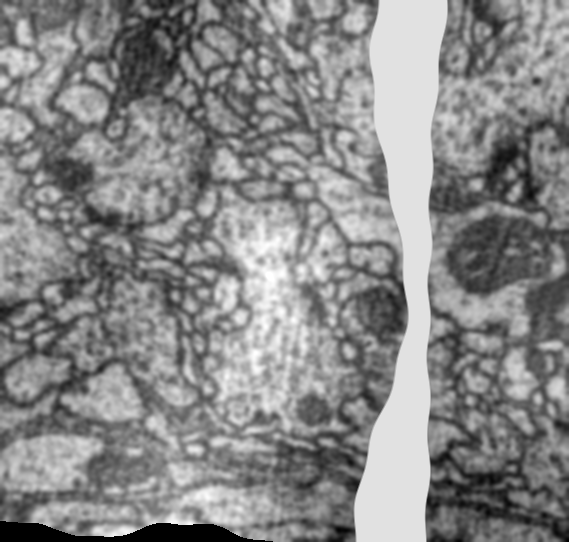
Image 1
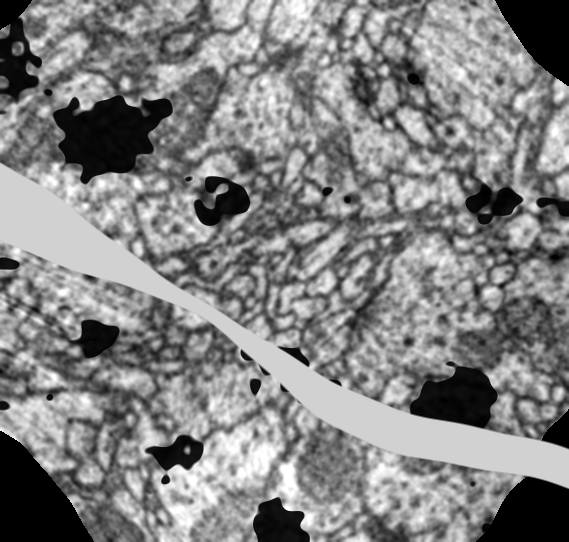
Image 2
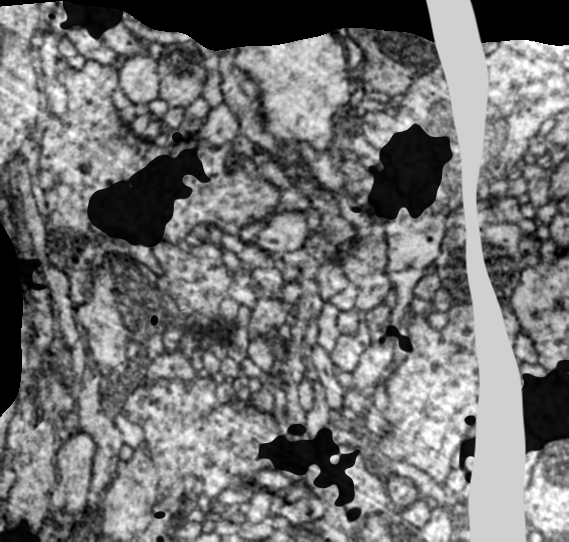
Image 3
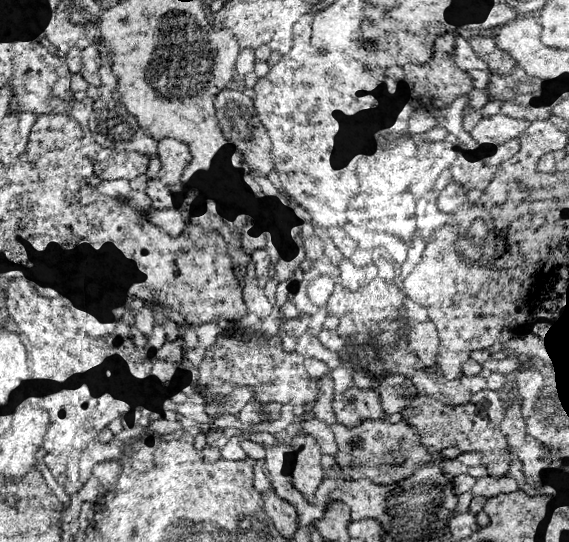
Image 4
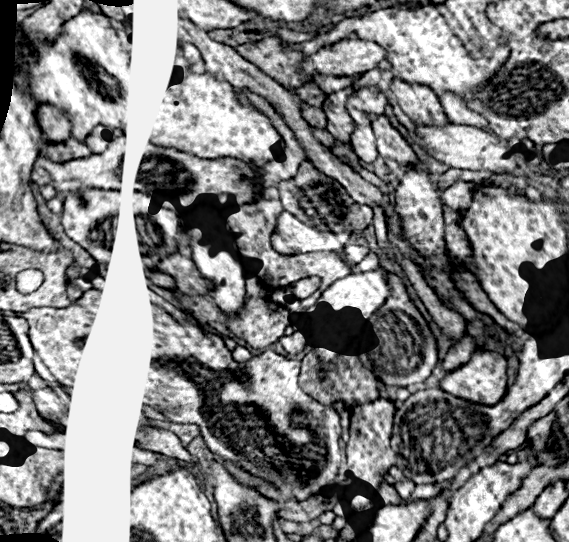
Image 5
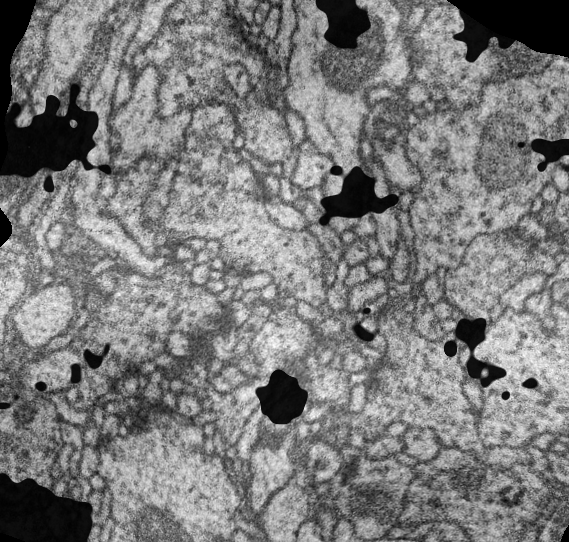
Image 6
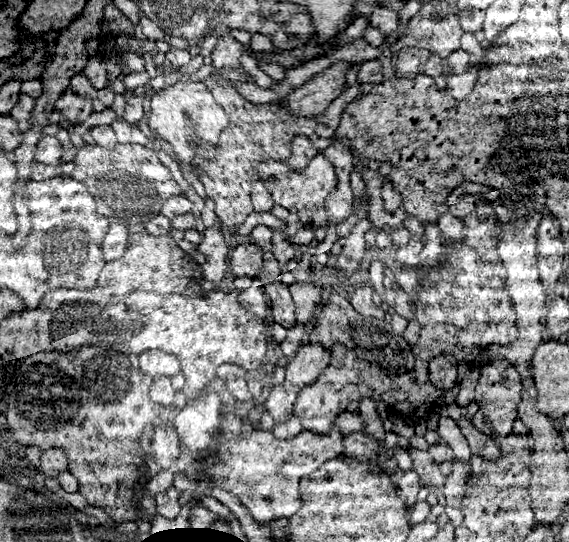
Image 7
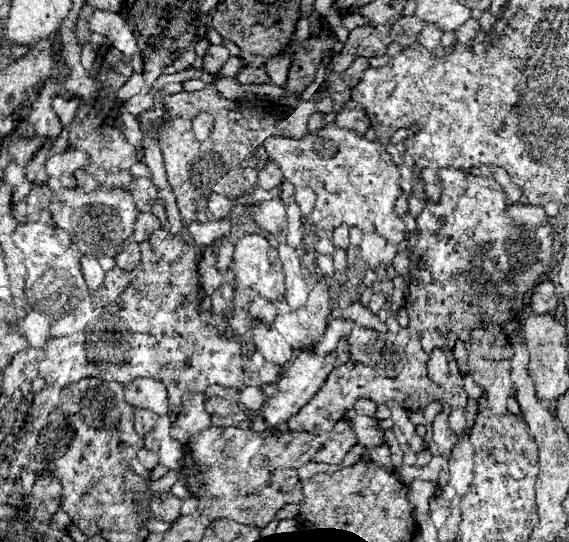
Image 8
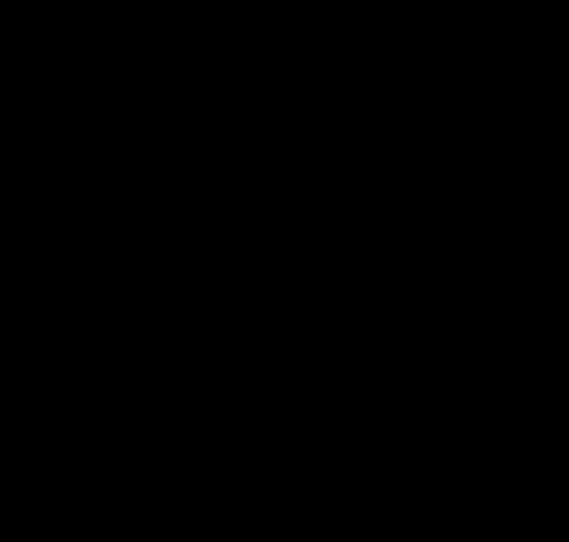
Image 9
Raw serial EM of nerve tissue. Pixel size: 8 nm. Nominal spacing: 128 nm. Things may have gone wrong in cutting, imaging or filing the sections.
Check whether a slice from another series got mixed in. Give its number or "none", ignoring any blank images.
5

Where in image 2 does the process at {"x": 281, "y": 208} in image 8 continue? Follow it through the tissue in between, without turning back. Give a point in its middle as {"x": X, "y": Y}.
{"x": 289, "y": 292}

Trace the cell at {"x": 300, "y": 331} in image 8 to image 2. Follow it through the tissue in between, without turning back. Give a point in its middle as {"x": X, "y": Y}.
{"x": 363, "y": 245}

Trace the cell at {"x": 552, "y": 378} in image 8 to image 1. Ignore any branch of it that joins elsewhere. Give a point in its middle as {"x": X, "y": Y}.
{"x": 112, "y": 397}

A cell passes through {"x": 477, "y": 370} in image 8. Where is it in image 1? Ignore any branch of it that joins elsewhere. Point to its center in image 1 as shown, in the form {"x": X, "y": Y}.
{"x": 32, "y": 374}

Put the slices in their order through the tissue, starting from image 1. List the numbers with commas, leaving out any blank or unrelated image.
1, 4, 6, 3, 2, 7, 8

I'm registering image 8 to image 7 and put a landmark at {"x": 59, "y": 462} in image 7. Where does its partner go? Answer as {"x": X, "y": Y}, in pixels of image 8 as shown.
{"x": 56, "y": 497}

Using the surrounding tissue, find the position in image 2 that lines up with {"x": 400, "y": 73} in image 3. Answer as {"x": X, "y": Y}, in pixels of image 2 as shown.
{"x": 136, "y": 521}

